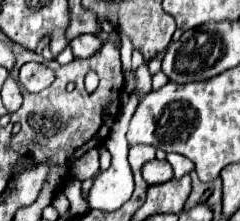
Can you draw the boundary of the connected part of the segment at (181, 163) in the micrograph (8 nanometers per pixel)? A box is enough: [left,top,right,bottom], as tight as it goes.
[167,154,195,178]

